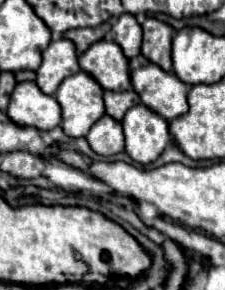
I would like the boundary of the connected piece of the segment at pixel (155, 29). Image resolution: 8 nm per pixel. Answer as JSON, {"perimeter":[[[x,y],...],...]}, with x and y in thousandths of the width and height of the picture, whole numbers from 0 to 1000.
{"perimeter":[[[653,62],[636,76],[636,159],[627,186],[698,221],[716,241],[760,248],[760,138],[769,138],[769,97],[689,69]]]}

